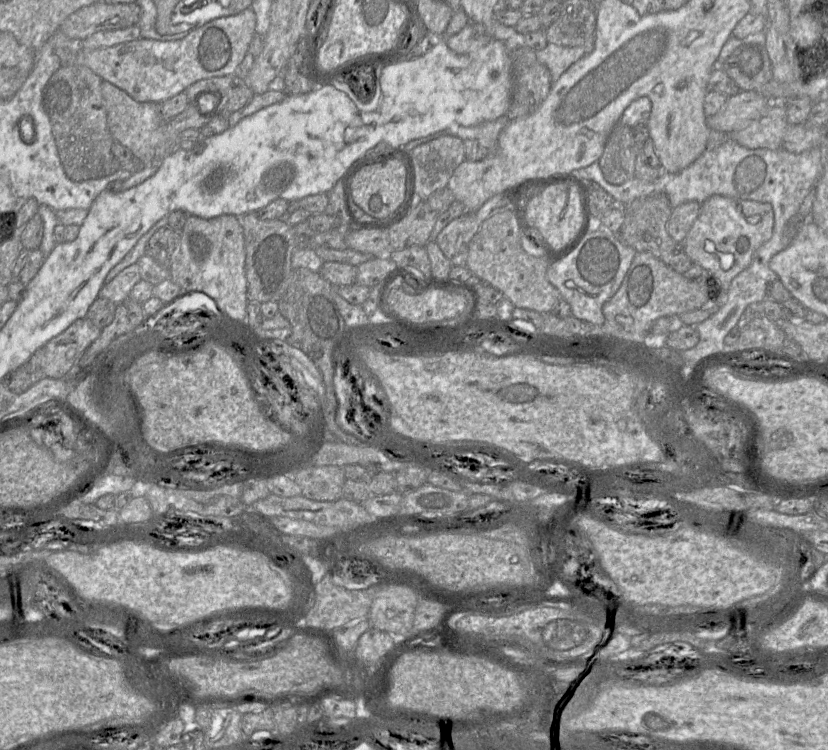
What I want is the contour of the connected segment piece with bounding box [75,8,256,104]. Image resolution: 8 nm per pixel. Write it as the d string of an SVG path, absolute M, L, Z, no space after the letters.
M247 8L236 15L211 20L177 41L141 37L112 47L79 49L75 64L90 68L103 81L125 91L137 102L161 104L197 81L237 74L256 34L255 28L256 15Z

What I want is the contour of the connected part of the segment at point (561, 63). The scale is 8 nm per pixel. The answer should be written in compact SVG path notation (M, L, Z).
M590 40L585 45L577 47L548 43L544 49L535 51L535 53L538 61L548 68L553 84L573 63L589 54L593 49L594 41Z

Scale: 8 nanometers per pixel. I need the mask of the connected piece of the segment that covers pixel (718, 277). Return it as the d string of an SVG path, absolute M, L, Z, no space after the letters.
M713 195L702 203L699 216L694 221L684 242L685 253L711 275L712 296L708 305L678 315L680 325L697 325L726 302L731 281L749 267L757 249L773 234L774 211L771 204Z

